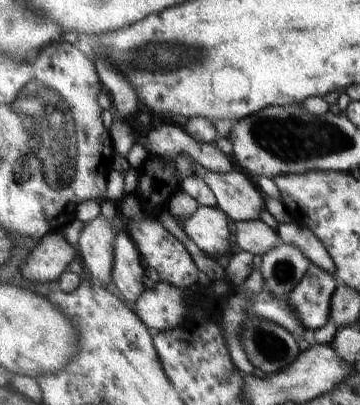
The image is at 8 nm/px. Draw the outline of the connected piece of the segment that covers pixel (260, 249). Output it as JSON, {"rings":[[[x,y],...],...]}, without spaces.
{"rings":[[[253,220],[235,224],[237,250],[249,251],[253,255],[265,255],[282,243],[279,234],[264,222]]]}

